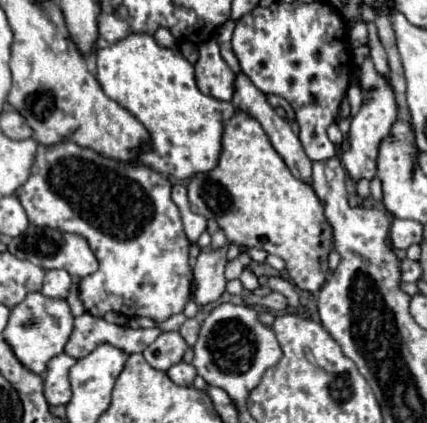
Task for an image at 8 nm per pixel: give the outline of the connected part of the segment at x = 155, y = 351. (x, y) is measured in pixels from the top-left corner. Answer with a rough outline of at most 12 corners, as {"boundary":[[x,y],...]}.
{"boundary":[[161,333],[143,357],[167,371],[189,349],[175,333]]}

